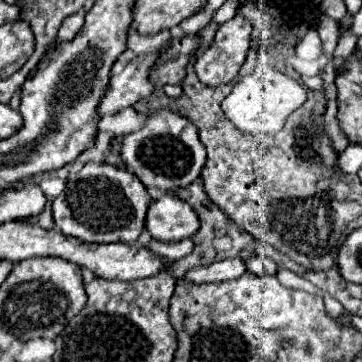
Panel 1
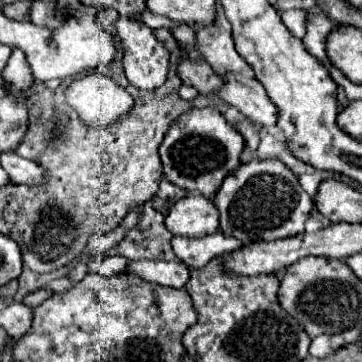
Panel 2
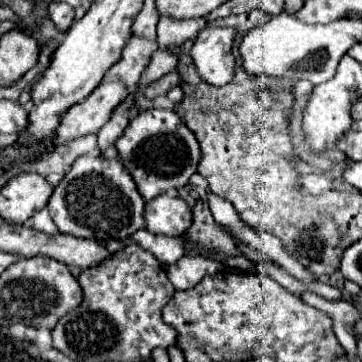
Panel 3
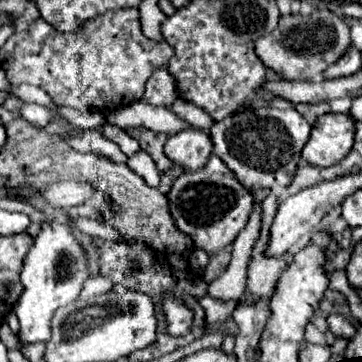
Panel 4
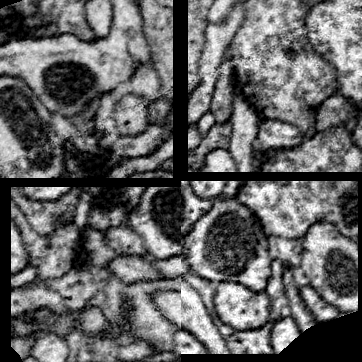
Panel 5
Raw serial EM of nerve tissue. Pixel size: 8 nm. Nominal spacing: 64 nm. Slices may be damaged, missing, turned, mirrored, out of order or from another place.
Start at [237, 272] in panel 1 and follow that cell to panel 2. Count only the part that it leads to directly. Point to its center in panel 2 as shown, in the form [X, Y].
[161, 273]

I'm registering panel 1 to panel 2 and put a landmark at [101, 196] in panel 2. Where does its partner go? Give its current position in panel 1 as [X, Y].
[260, 196]

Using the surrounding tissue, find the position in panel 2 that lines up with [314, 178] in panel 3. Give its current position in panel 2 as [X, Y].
[47, 178]

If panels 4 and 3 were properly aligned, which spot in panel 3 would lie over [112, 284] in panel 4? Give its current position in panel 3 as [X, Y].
[270, 95]

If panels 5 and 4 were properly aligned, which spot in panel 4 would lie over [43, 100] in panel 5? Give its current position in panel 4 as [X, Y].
[79, 292]

